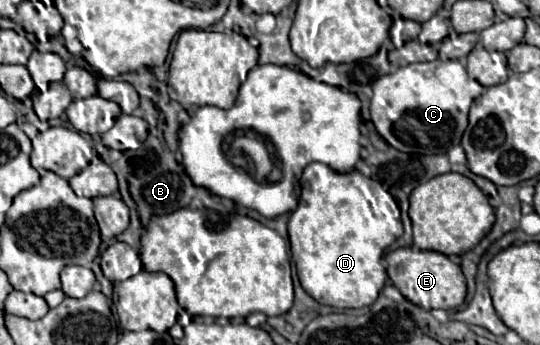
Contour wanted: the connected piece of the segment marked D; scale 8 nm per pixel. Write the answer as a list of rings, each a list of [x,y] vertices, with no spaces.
[[[310,163],[302,173],[300,187],[300,203],[298,209],[292,211],[288,236],[291,262],[296,265],[302,289],[318,303],[338,309],[360,309],[372,305],[386,283],[382,255],[402,235],[402,223],[392,215],[384,191],[360,171],[336,173],[324,163]]]

